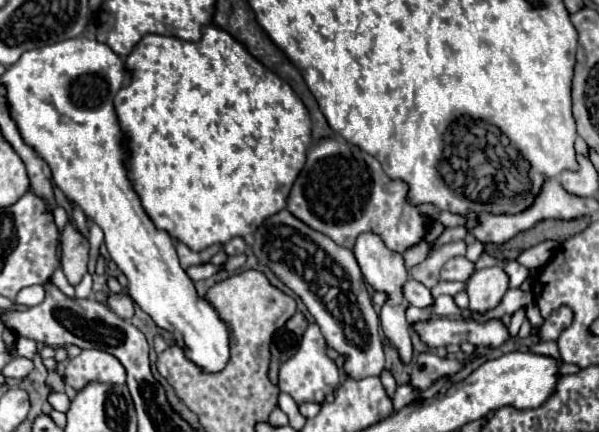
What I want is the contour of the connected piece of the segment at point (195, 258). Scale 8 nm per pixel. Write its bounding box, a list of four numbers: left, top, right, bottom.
[177,244,221,270]

